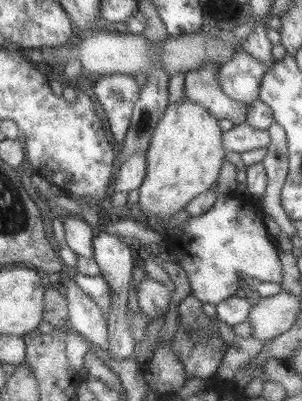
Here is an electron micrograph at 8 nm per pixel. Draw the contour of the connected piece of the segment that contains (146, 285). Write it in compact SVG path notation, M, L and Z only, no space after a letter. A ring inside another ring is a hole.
M144 275L136 288L137 303L145 317L155 319L157 315L163 315L167 311L167 303L172 294L171 288L158 279L151 279Z

